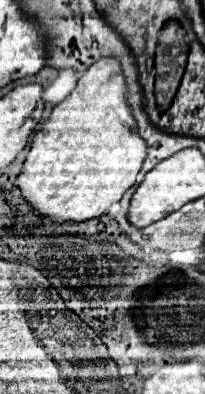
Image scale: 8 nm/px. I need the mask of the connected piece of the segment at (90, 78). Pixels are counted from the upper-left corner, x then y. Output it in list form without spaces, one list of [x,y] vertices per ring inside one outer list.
[[[104,57],[82,73],[76,89],[58,103],[48,121],[36,129],[30,153],[24,161],[22,173],[18,175],[18,187],[40,215],[50,217],[56,223],[88,221],[104,215],[110,205],[120,201],[136,183],[136,175],[142,169],[146,153],[148,145],[140,139],[138,123],[132,115],[132,107],[128,107],[128,87],[120,61],[116,57]]]

